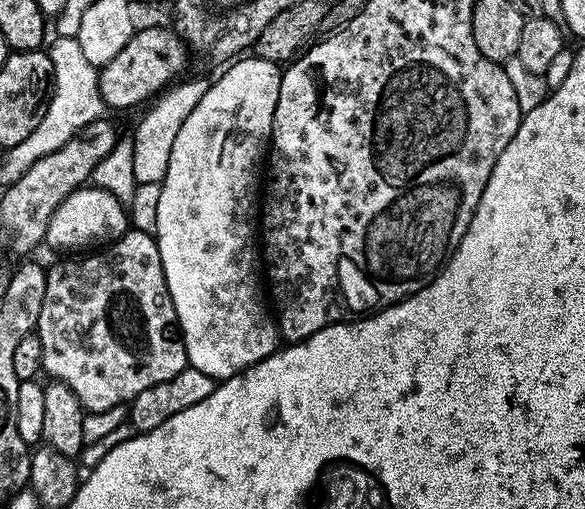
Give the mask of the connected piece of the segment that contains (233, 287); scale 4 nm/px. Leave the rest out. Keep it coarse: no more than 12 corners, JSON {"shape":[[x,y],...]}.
{"shape":[[282,68],[190,110],[154,235],[189,365],[278,348],[257,224]]}

